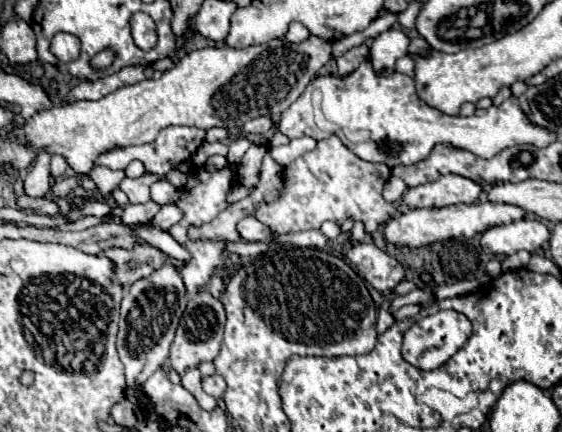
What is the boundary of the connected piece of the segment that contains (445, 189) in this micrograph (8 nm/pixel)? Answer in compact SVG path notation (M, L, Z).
M447 174L435 182L409 188L403 202L409 208L443 208L453 204L475 204L481 196L481 186L469 178Z

